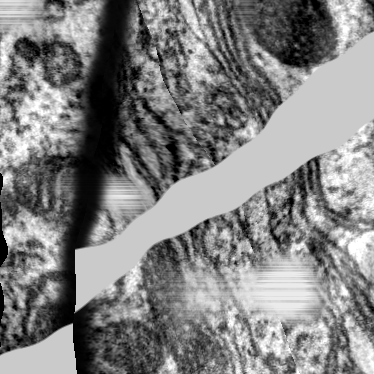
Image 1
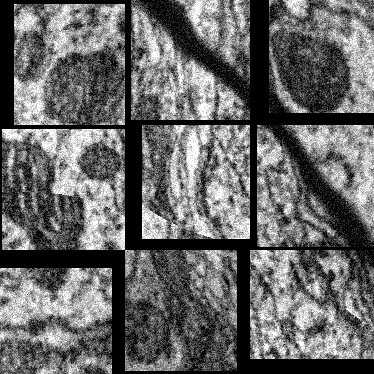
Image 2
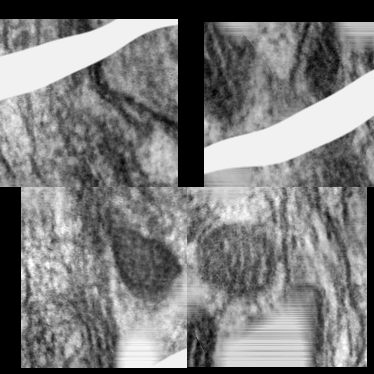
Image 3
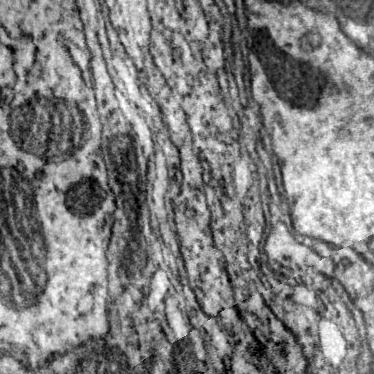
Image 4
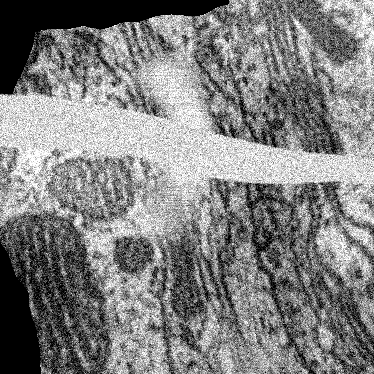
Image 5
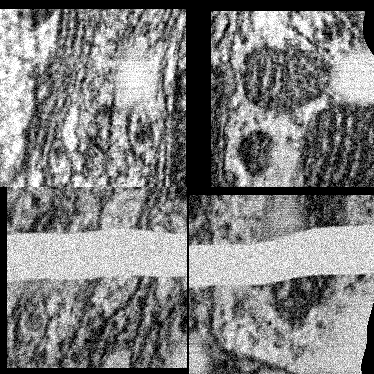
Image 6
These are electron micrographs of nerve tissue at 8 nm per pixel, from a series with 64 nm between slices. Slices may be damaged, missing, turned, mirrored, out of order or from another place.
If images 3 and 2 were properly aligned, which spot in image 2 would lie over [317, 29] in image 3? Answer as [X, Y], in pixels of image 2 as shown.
[150, 190]

